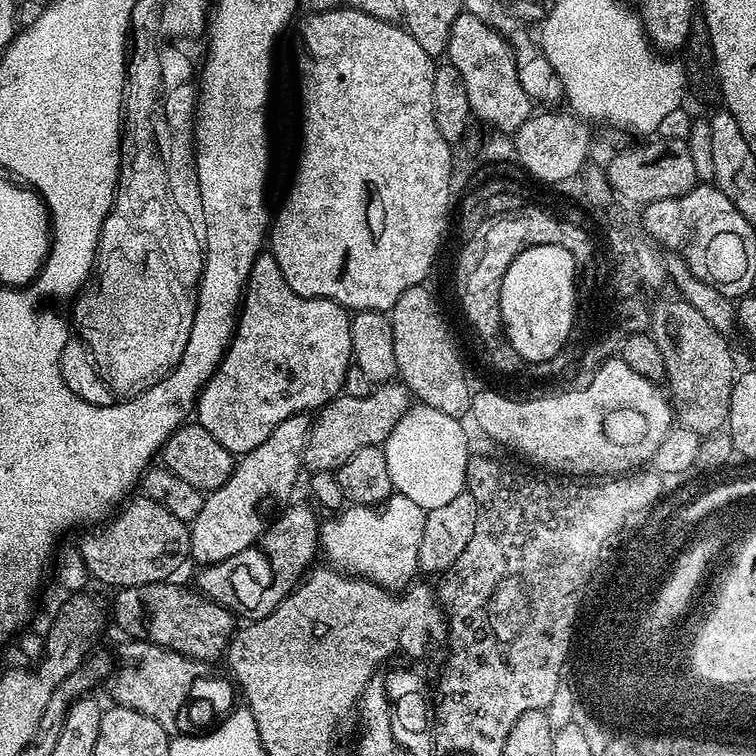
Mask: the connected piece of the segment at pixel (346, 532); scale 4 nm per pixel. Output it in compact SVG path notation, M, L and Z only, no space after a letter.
M397 492L381 505L350 504L321 523L319 549L337 571L400 592L417 577L418 547L426 516L424 508Z

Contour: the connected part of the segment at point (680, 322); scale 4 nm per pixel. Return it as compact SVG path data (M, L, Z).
M678 296L660 300L650 312L649 335L662 353L664 378L668 380L668 390L676 405L676 416L681 427L687 427L698 433L701 438L714 431L723 429L728 422L730 394L736 377L734 358L728 348L728 338L712 327L701 312Z

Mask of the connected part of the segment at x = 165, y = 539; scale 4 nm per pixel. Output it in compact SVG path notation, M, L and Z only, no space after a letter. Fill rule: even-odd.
M143 494L137 496L137 500L129 499L110 522L101 527L105 527L101 532L85 531L84 541L78 544L89 577L93 581L101 580L109 584L112 590L167 581L175 577L172 575L190 560L189 525L174 518L166 506L150 497Z

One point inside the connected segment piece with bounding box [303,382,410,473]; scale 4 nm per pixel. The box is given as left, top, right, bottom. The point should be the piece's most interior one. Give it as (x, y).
(344, 425)

